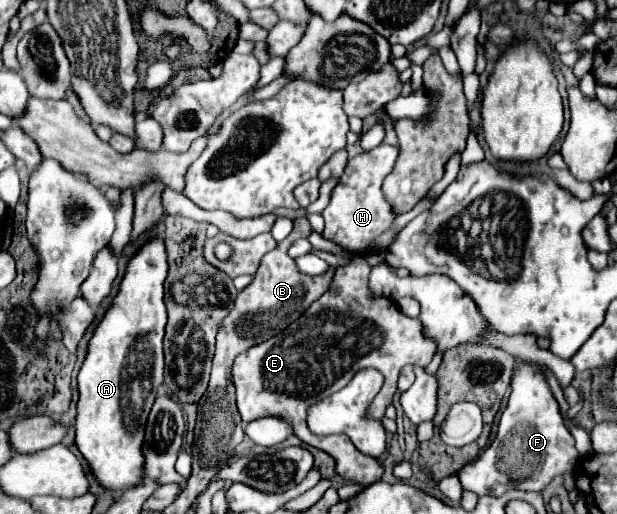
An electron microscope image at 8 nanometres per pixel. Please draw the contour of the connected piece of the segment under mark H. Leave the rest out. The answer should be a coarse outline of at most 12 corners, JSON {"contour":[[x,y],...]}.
{"contour":[[399,150],[349,158],[323,238],[365,254],[395,216],[381,192]]}

